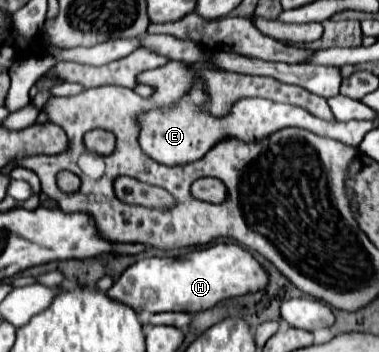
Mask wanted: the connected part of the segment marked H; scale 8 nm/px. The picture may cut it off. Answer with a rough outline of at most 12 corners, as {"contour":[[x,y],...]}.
{"contour":[[236,243],[130,265],[106,291],[136,313],[198,313],[268,287]]}

